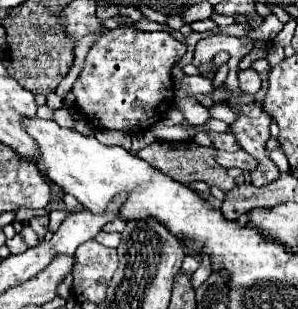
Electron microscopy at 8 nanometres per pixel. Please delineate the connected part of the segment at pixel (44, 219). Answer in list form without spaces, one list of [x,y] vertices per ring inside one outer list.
[[[49,216],[34,217],[29,222],[32,229],[37,233],[39,243],[43,241],[49,226]]]

